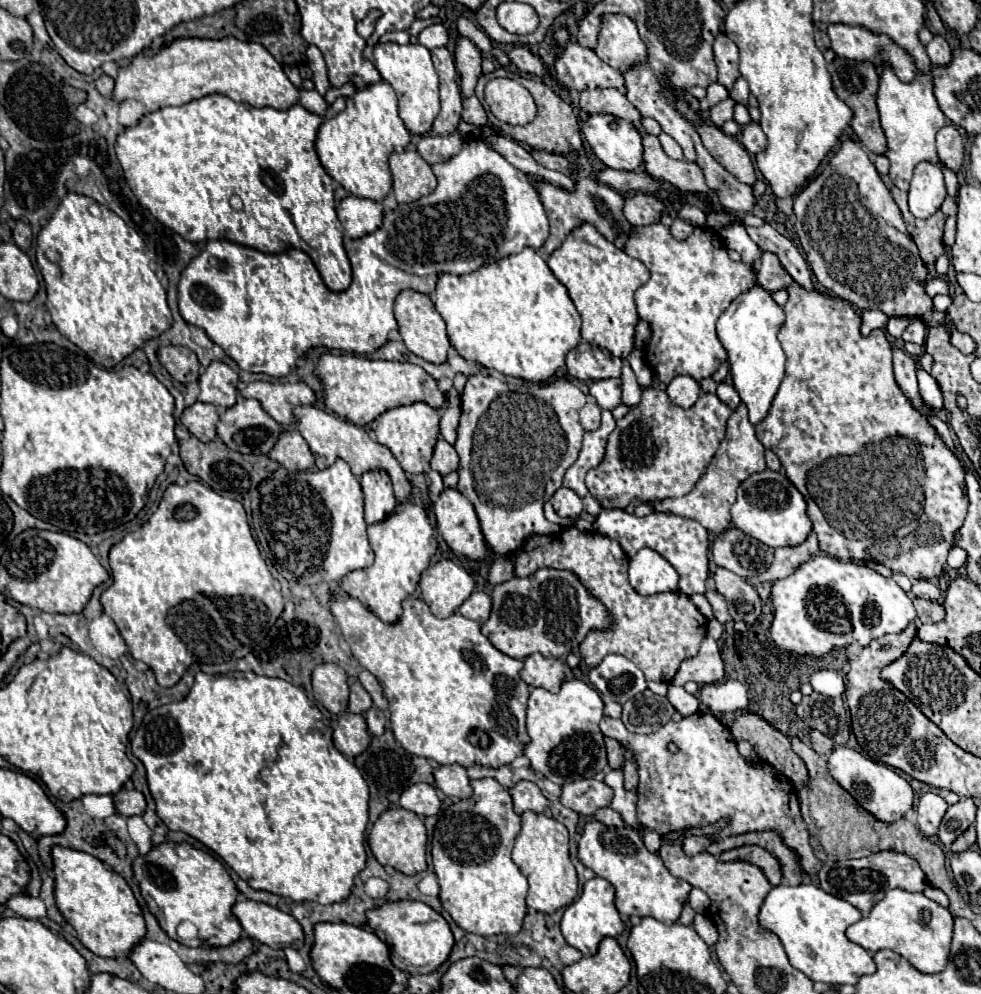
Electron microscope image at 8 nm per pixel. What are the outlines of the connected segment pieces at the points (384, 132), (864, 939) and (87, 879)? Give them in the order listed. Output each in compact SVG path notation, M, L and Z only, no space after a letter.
M384 80L368 84L346 98L346 108L332 120L324 120L316 152L324 170L342 184L350 194L370 200L384 200L392 190L392 174L388 158L392 152L402 152L410 144L410 132L398 116L398 100L392 86Z
M900 888L890 890L860 922L852 924L846 930L846 938L868 952L878 952L888 948L908 960L922 974L942 972L952 940L952 914L946 908L940 908L934 900L928 900L918 892L904 892Z
M52 846L52 858L56 906L66 922L76 930L78 940L96 956L126 958L128 948L146 936L142 910L126 880L120 874L108 870L94 856L80 850Z

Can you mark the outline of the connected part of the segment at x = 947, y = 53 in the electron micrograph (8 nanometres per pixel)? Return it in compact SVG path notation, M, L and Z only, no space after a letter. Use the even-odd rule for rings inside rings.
M934 36L934 40L926 46L926 50L934 66L948 66L952 62L952 50L942 36Z

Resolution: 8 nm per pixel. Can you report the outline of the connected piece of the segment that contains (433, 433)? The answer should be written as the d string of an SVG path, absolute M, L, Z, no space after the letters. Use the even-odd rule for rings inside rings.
M414 402L408 406L386 410L376 418L376 438L380 444L384 444L394 458L400 462L400 466L410 474L422 474L426 470L426 464L432 458L432 450L436 446L440 428L440 408L432 408L424 402Z

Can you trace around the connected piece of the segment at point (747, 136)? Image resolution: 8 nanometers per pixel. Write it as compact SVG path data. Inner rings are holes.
M750 122L748 126L742 128L740 142L742 142L742 146L744 146L750 154L758 154L758 152L766 150L766 144L768 144L768 142L766 142L766 136L764 136L764 132L762 132L762 128L760 128L760 124L754 124L754 122Z

